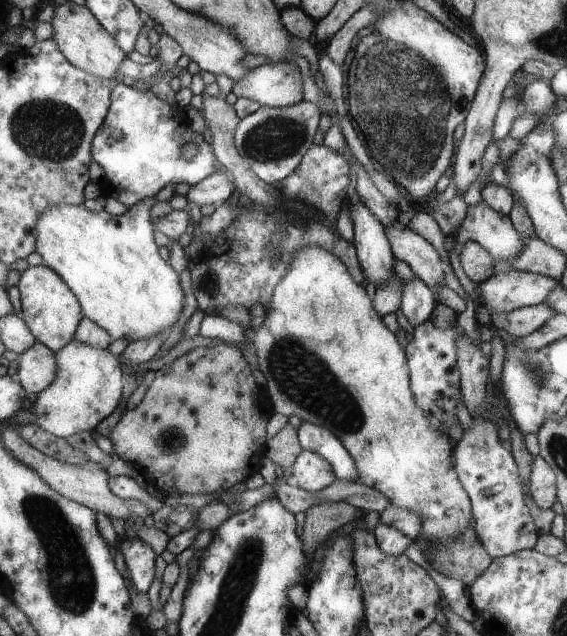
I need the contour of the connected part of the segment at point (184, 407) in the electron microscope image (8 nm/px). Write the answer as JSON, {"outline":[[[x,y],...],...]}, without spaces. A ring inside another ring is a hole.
{"outline":[[[216,344],[216,346],[205,346],[202,348],[194,348],[183,354],[180,357],[177,357],[175,360],[155,372],[155,378],[152,380],[148,390],[144,394],[144,398],[134,410],[126,409],[124,414],[120,417],[120,420],[117,422],[116,426],[110,430],[110,436],[108,438],[114,444],[116,448],[116,456],[122,458],[130,466],[135,467],[147,480],[148,483],[155,484],[165,491],[168,495],[172,493],[178,493],[181,495],[192,495],[192,494],[222,494],[222,492],[230,490],[233,488],[236,482],[244,482],[248,479],[248,476],[252,476],[256,470],[234,470],[238,468],[240,464],[240,454],[242,454],[242,446],[248,446],[248,444],[242,444],[246,442],[244,440],[244,430],[250,432],[250,436],[256,438],[256,452],[260,452],[260,444],[264,444],[266,440],[266,422],[270,418],[270,401],[268,396],[266,396],[267,390],[265,385],[262,385],[262,388],[258,388],[254,384],[254,378],[250,374],[250,365],[246,362],[246,358],[242,356],[242,352],[230,344]]]}

